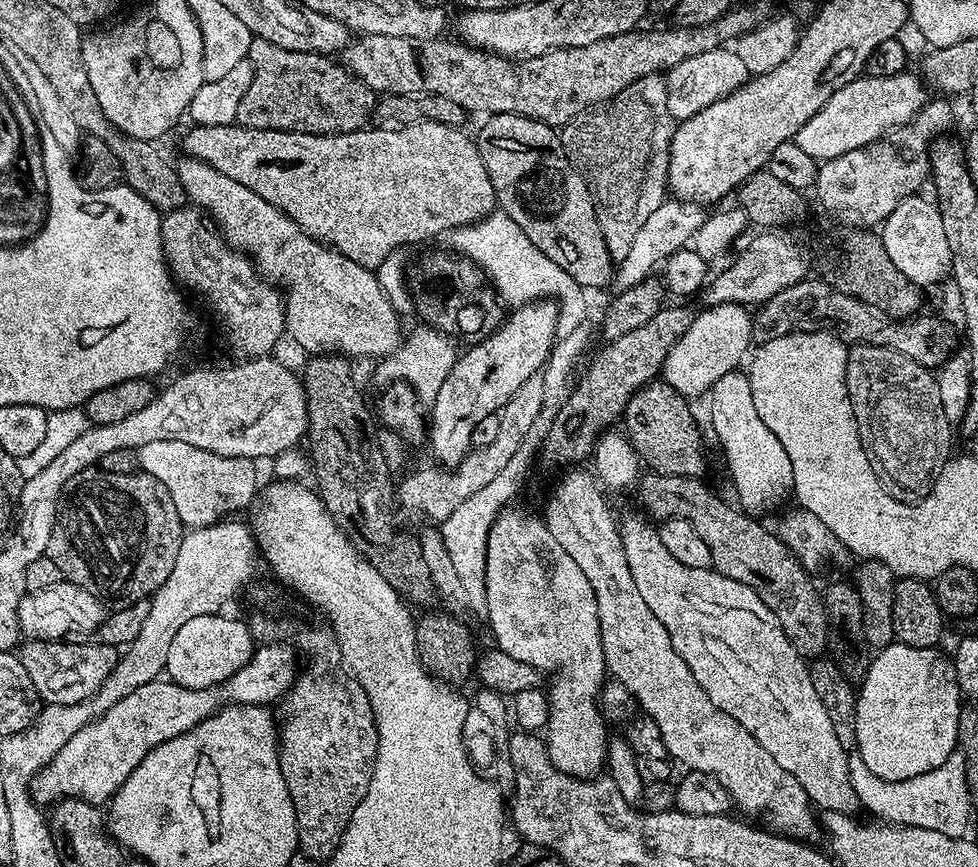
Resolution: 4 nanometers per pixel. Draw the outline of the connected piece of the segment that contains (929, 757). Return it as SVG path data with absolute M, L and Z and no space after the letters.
M899 642L890 643L879 649L871 657L871 664L859 685L856 698L856 742L854 748L855 751L862 754L862 762L866 762L866 770L870 770L870 774L874 774L883 780L905 780L906 778L914 778L918 774L926 774L930 770L942 766L946 762L946 758L950 758L950 754L957 751L956 735L958 734L958 718L962 707L960 699L962 700L962 693L960 685L956 683L956 670L953 661L949 657L947 660L940 653L940 650L936 648L915 648Z

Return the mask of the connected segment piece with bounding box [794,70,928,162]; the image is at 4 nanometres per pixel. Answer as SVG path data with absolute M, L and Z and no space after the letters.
M903 71L898 75L891 75L887 78L878 78L862 74L847 83L846 86L836 88L834 94L823 104L822 110L814 114L814 117L805 120L802 127L796 132L794 137L798 146L810 154L818 162L833 160L834 157L840 157L850 150L865 148L877 143L886 132L904 127L924 108L928 101L928 94L924 88L925 85L919 75L912 75L909 71Z

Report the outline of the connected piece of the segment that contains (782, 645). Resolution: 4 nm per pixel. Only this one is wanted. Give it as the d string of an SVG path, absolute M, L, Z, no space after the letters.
M643 515L640 516L628 516L619 521L618 548L624 551L622 559L630 570L630 578L634 578L634 586L638 586L638 594L642 594L646 606L654 610L658 622L666 626L670 642L674 650L682 654L686 666L690 666L694 682L706 690L706 698L710 698L718 710L746 726L746 730L754 734L758 746L762 746L762 750L766 750L766 754L770 754L786 774L798 778L802 790L806 790L808 799L817 809L855 813L858 801L850 778L848 752L842 742L838 742L830 714L826 706L822 706L818 690L814 690L805 657L792 645L778 618L774 618L766 602L762 602L750 586L742 586L742 582L734 582L734 578L726 578L711 567L695 568L678 562L678 558L666 550L659 531L651 528Z

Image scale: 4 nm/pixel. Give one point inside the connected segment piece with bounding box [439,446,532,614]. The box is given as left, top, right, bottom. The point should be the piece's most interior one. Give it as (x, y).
(465, 532)

